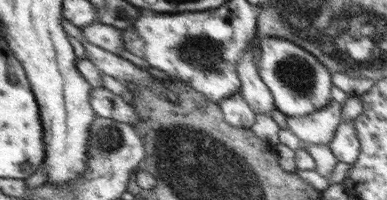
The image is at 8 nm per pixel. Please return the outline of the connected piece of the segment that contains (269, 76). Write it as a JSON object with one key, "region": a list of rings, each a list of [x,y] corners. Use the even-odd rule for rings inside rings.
{"region":[[[282,38],[260,39],[260,77],[274,96],[278,116],[301,116],[321,110],[331,102],[331,72],[306,49]]]}

